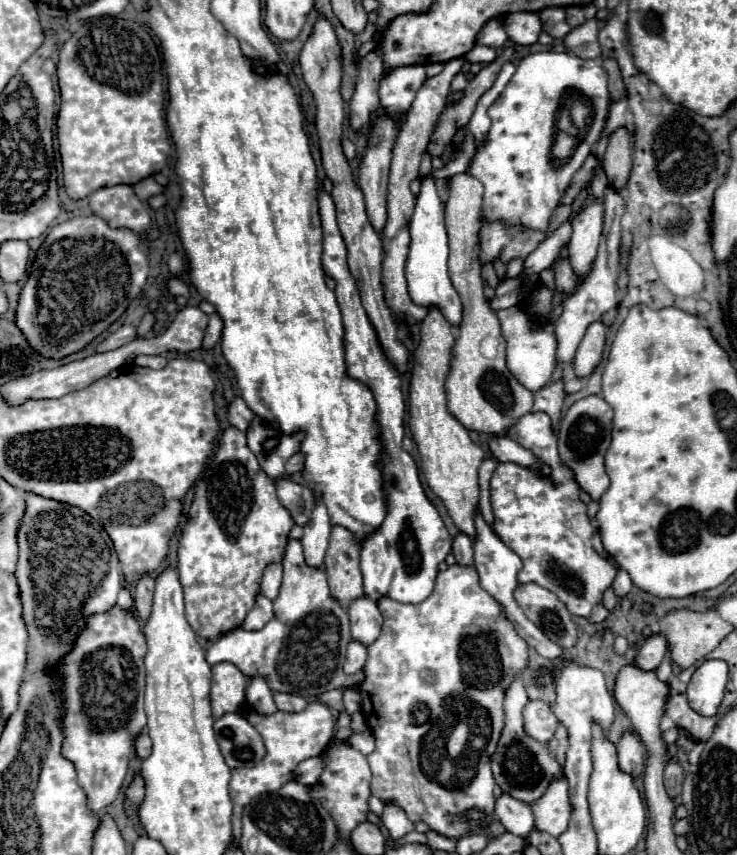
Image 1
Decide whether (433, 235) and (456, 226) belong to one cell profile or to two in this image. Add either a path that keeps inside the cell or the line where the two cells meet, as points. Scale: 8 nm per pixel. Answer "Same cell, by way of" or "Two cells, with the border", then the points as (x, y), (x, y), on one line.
Two cells, with the border (444, 205), (444, 222), (449, 248), (448, 274), (453, 287), (461, 298), (463, 309)

